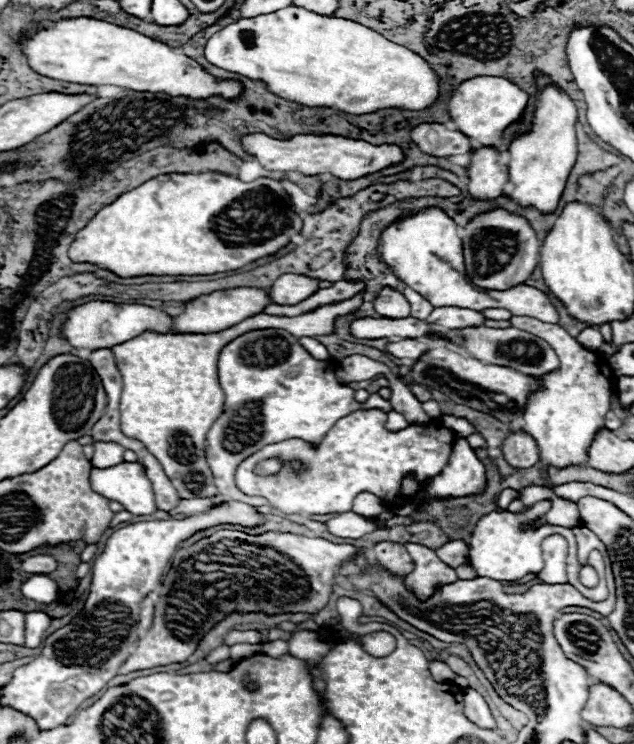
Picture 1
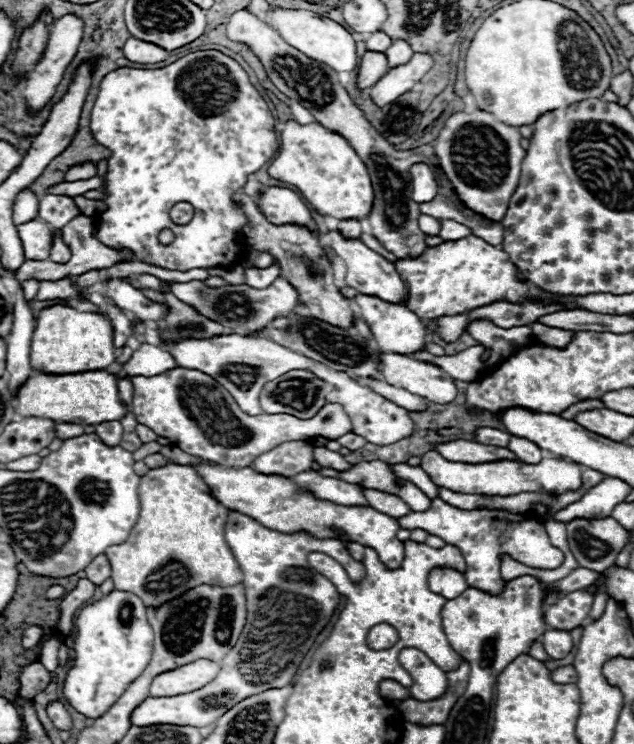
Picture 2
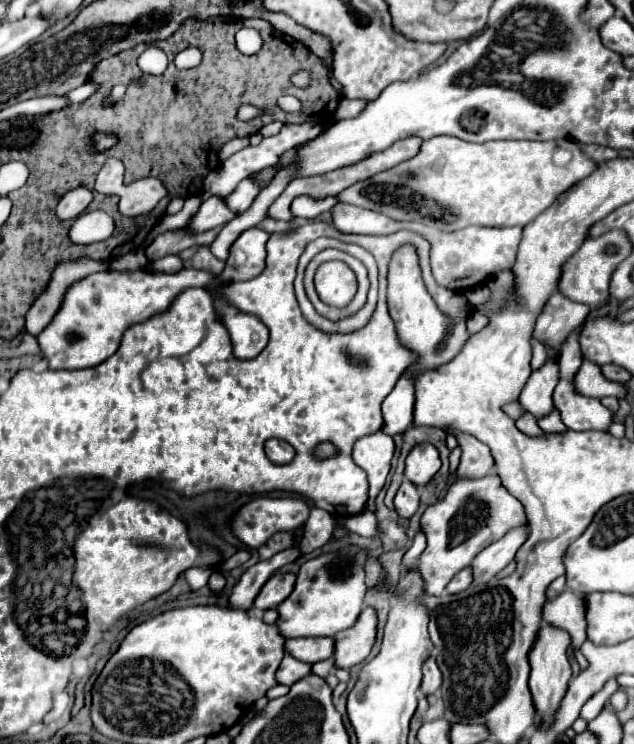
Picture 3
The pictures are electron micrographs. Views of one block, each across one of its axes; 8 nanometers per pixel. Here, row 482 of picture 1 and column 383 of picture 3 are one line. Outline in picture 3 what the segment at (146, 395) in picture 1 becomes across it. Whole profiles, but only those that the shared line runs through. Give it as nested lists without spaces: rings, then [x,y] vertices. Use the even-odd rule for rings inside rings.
[[[434,136],[422,144],[418,156],[394,166],[392,170],[380,172],[370,180],[358,182],[346,192],[338,194],[340,202],[354,204],[360,208],[368,208],[380,212],[392,220],[408,220],[432,226],[442,232],[462,230],[470,224],[474,226],[526,226],[538,214],[542,214],[554,200],[564,194],[568,188],[578,184],[580,180],[588,178],[598,168],[586,152],[574,140],[550,140],[550,142],[530,142],[530,140],[498,140],[498,142],[484,142],[474,144],[460,140],[456,136]],[[556,150],[568,150],[572,160],[566,166],[554,164]]]

